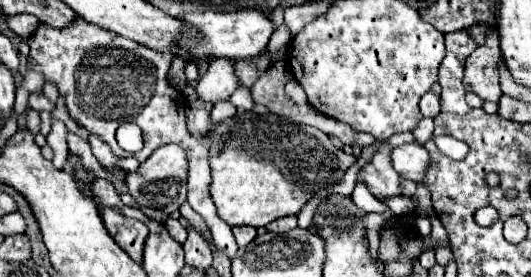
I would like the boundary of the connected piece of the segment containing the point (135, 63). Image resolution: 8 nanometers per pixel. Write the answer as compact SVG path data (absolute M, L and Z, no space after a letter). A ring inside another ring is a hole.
M76 18L72 26L64 30L54 30L52 26L40 24L34 36L30 36L26 42L30 46L30 58L34 62L34 68L42 72L46 80L52 80L54 84L58 84L58 90L66 100L68 114L76 122L80 122L88 132L98 134L112 148L116 156L120 158L134 156L138 162L144 162L156 148L172 142L192 150L188 204L204 218L218 250L224 252L230 260L236 258L238 246L236 246L234 234L228 224L218 220L216 206L208 196L210 134L200 134L200 136L190 134L186 126L184 98L168 82L168 70L174 56L156 52L148 46L144 48L138 42L132 42L96 24L84 22L84 18ZM126 120L138 124L144 132L144 148L136 154L124 152L114 138L118 126Z

